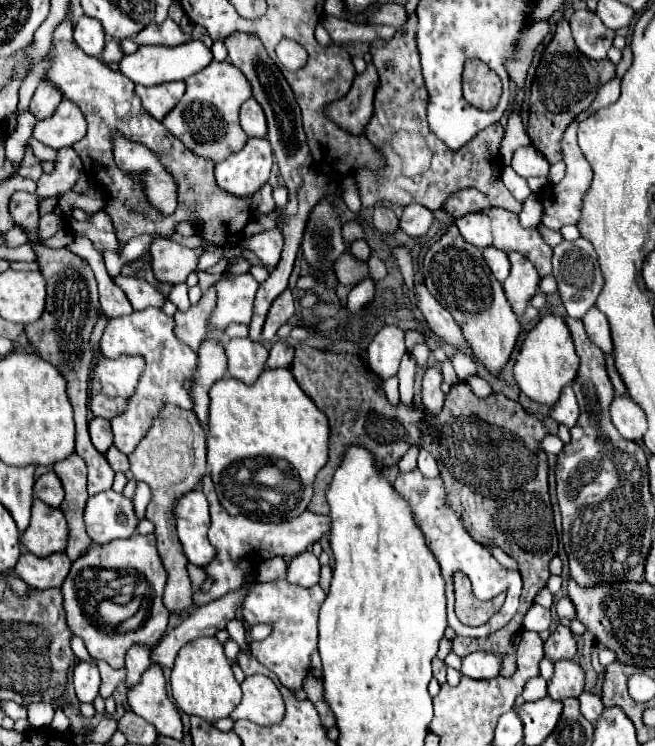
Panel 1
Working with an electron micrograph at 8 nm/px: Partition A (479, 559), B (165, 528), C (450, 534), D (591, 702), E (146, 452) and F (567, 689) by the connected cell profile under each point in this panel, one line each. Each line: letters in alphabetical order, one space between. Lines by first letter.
A C
B E
D
F

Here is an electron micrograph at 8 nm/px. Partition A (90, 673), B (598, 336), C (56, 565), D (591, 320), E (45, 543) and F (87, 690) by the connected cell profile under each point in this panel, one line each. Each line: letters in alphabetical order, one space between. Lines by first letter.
A F
B D
C
E

